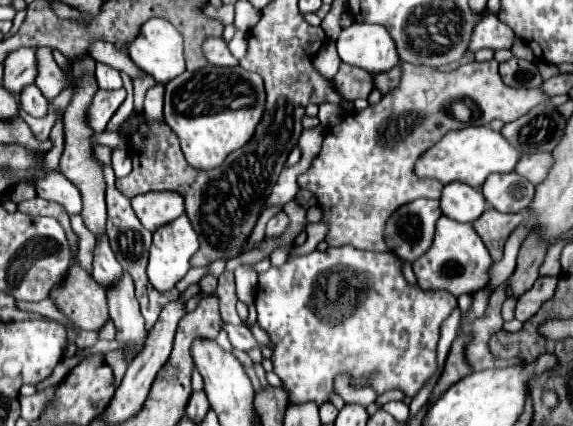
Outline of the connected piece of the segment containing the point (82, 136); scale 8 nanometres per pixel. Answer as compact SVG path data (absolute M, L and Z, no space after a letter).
M86 79L80 87L76 85L76 95L72 97L72 103L68 105L66 113L64 113L64 133L66 133L66 145L64 145L64 153L62 153L62 159L60 159L60 173L72 181L78 191L82 193L82 201L84 201L84 207L82 207L82 217L84 217L84 223L86 227L92 231L92 233L102 233L106 229L106 203L104 203L104 177L102 177L102 169L100 165L92 159L90 155L90 141L88 137L92 135L92 131L88 129L86 125L86 109L96 93L96 81L94 79Z

